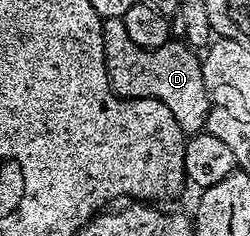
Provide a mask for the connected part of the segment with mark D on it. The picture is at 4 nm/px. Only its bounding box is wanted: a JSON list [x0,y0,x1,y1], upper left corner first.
[103,17,213,135]

